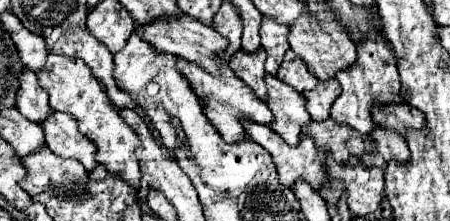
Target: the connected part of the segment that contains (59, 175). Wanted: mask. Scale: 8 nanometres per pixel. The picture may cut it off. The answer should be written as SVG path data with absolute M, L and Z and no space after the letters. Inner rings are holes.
M42 146L26 158L20 158L20 162L26 168L22 190L30 196L36 196L46 188L66 190L70 196L84 192L82 182L86 182L86 168L74 158L60 158L50 148Z

